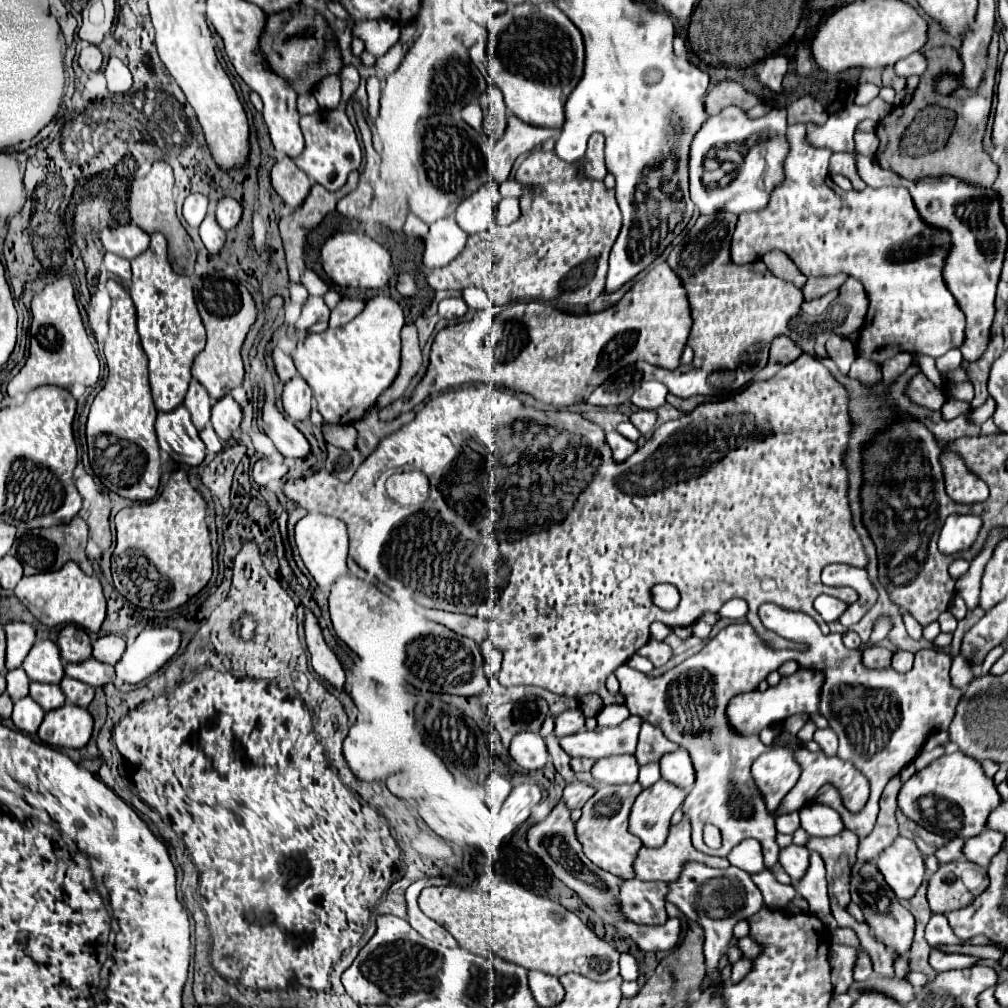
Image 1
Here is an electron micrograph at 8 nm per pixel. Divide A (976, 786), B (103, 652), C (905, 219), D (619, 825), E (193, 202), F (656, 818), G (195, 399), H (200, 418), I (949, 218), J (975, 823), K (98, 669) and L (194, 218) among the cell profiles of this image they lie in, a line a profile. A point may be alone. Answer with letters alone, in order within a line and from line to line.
A J
B
C
D
E L
F
G H
I
K

